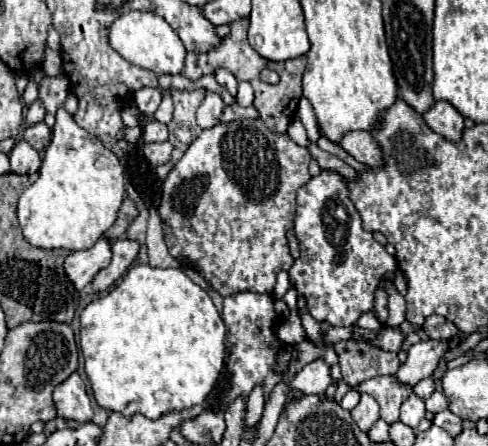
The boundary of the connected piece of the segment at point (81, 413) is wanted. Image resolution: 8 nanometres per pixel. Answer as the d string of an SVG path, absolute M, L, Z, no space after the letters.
M72 373L64 383L60 383L60 387L56 387L54 403L58 415L68 421L88 423L94 417L90 397L86 395L86 385L78 373Z

